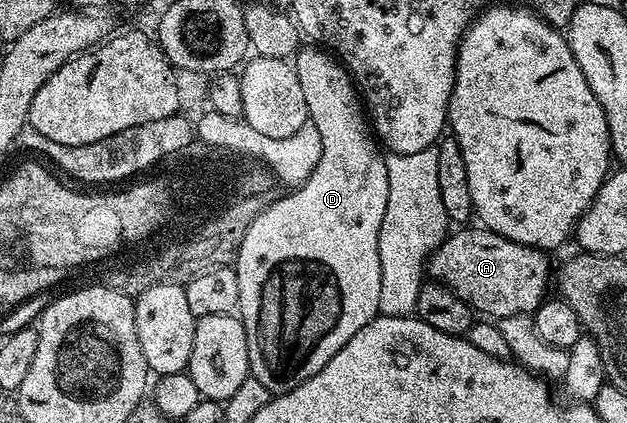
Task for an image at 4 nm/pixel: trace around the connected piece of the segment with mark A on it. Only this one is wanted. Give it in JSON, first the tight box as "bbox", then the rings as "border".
{"bbox":[427,225,551,320],"border":[[[481,225],[471,226],[454,230],[433,250],[427,264],[428,274],[450,287],[474,312],[490,320],[536,311],[547,298],[545,290],[551,287],[550,256],[540,247],[516,243],[499,233],[486,231]]]}

